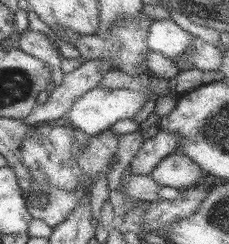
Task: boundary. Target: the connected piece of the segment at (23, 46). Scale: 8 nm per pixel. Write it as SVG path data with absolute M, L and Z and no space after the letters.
M40 32L23 33L18 43L21 50L45 62L52 72L53 86L57 89L64 74L60 71L61 61L57 57L53 44Z

